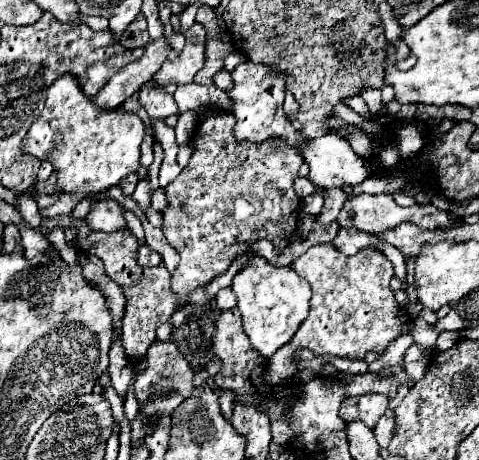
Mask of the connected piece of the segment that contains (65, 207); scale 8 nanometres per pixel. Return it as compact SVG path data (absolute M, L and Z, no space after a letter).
M64 195L64 197L60 197L60 199L58 199L54 205L40 209L40 215L42 215L42 217L56 217L56 215L66 215L66 213L70 213L70 211L76 207L76 203L78 203L80 199L82 199L82 195L78 195L78 197Z

